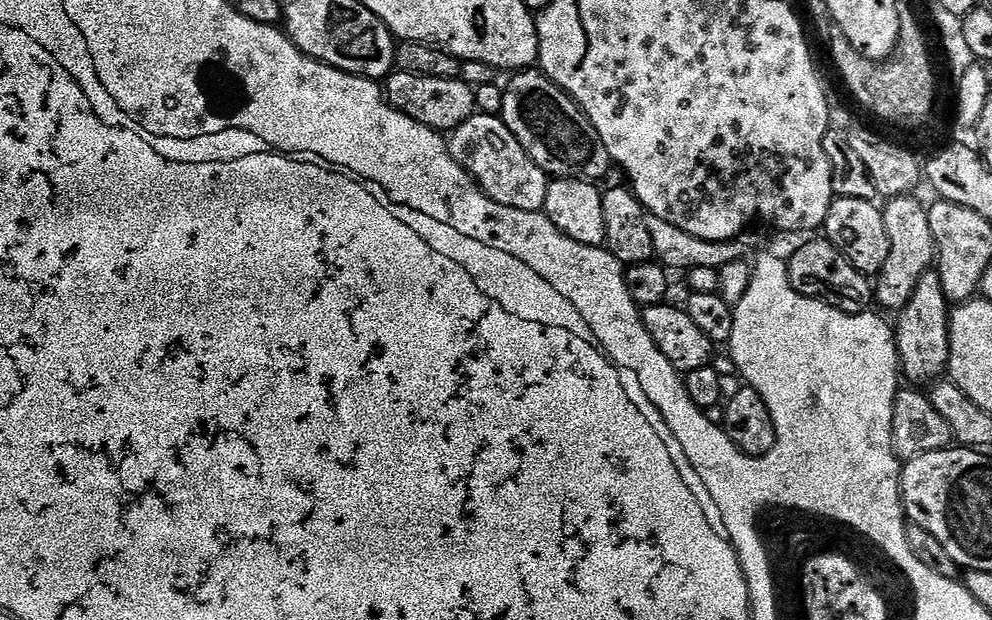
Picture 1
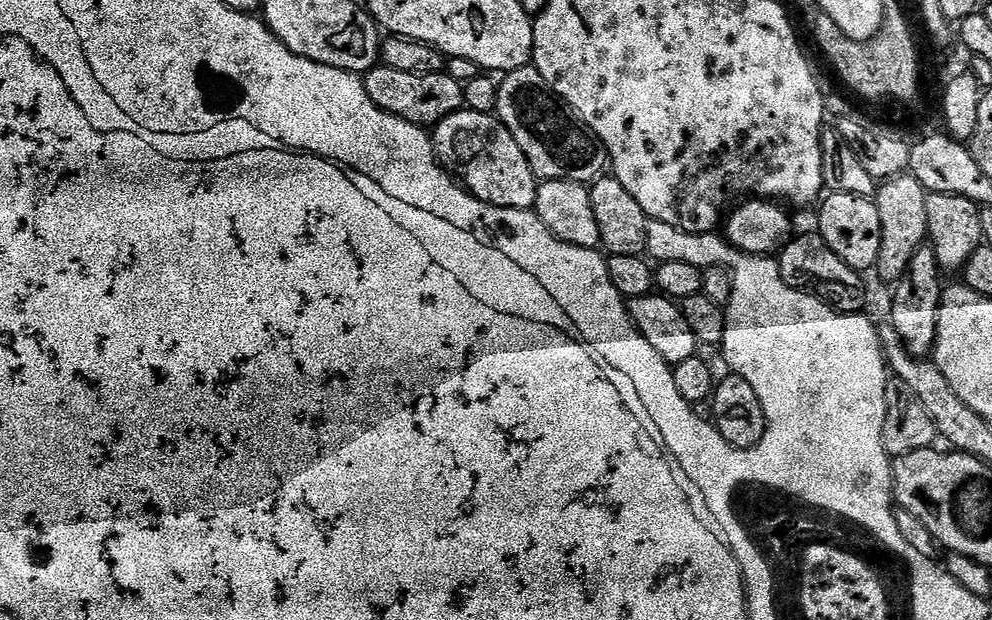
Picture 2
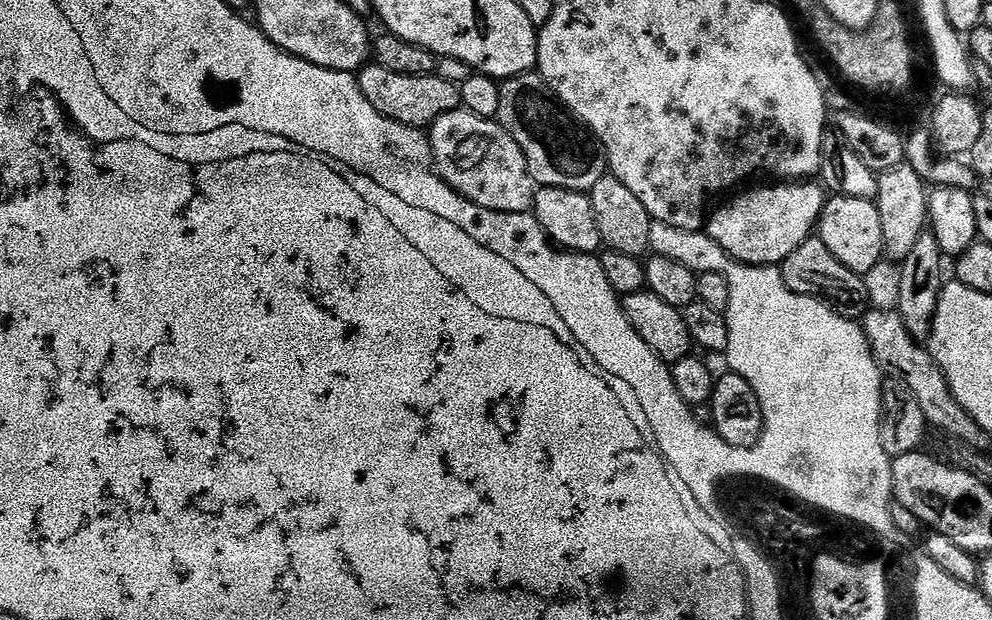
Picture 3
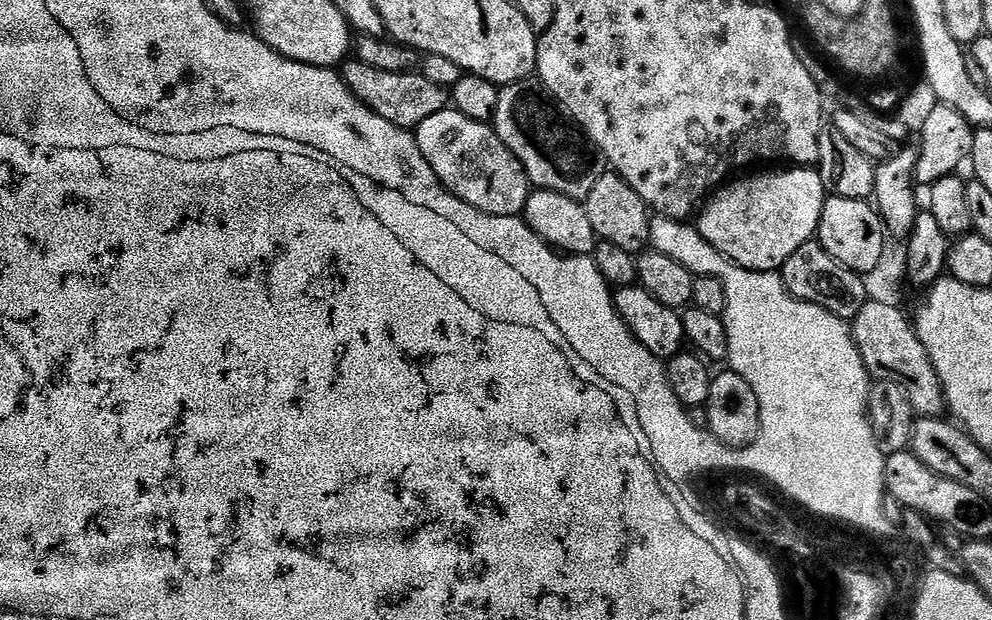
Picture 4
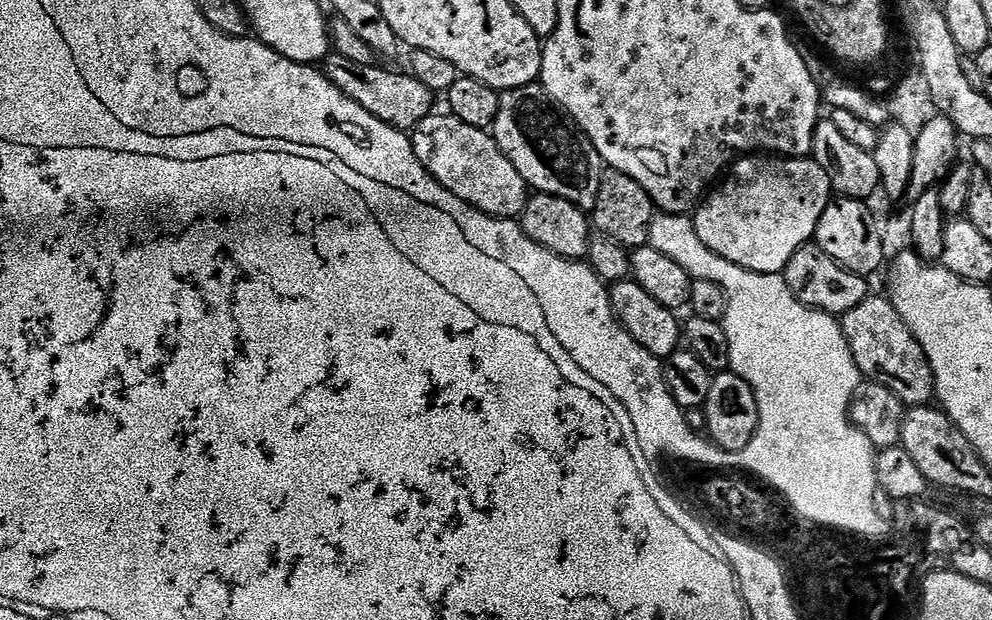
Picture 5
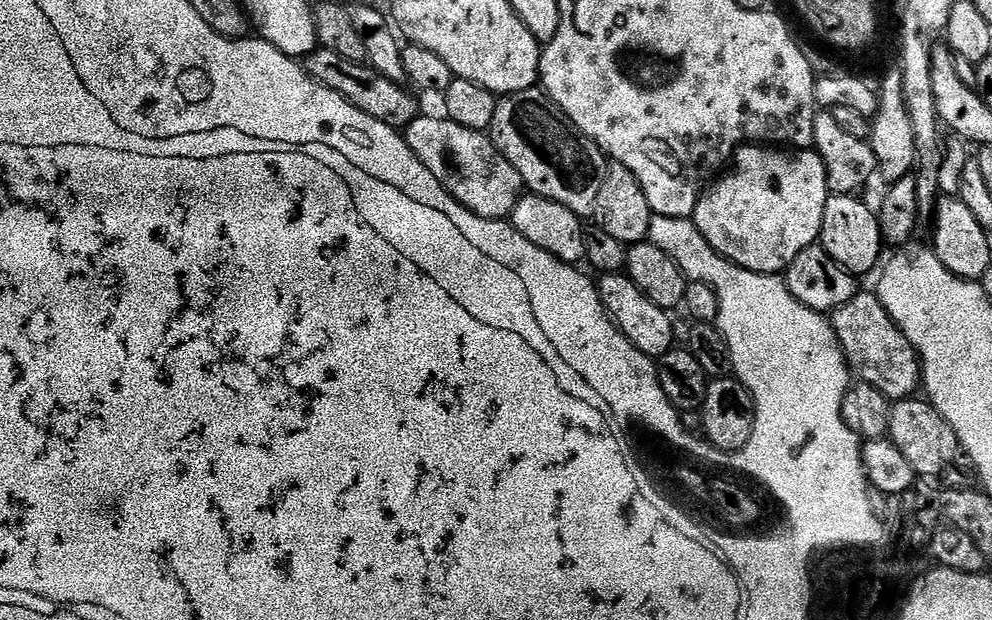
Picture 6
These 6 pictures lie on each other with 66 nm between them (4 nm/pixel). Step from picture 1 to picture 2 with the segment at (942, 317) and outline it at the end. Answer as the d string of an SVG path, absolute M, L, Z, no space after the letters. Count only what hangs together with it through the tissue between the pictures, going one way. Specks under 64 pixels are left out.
M925 246L916 252L908 274L899 283L896 297L892 300L892 320L890 327L904 343L904 349L917 358L928 358L936 348L936 339L940 336L940 299L944 296L944 288L940 285L942 269L934 250Z

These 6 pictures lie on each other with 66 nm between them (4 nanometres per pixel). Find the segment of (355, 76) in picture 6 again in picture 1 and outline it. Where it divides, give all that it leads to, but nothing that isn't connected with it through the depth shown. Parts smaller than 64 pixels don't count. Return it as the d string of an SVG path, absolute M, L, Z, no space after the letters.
M396 70L383 81L382 87L389 104L441 134L451 134L455 128L462 126L462 122L466 122L478 112L475 87L462 78L451 80L426 77Z

